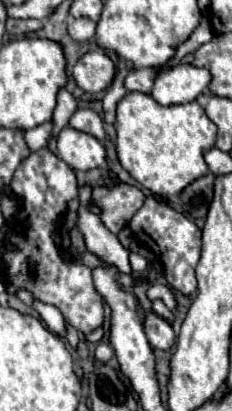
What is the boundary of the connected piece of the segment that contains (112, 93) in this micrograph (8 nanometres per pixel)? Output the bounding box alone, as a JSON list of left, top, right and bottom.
[102,60,128,124]

